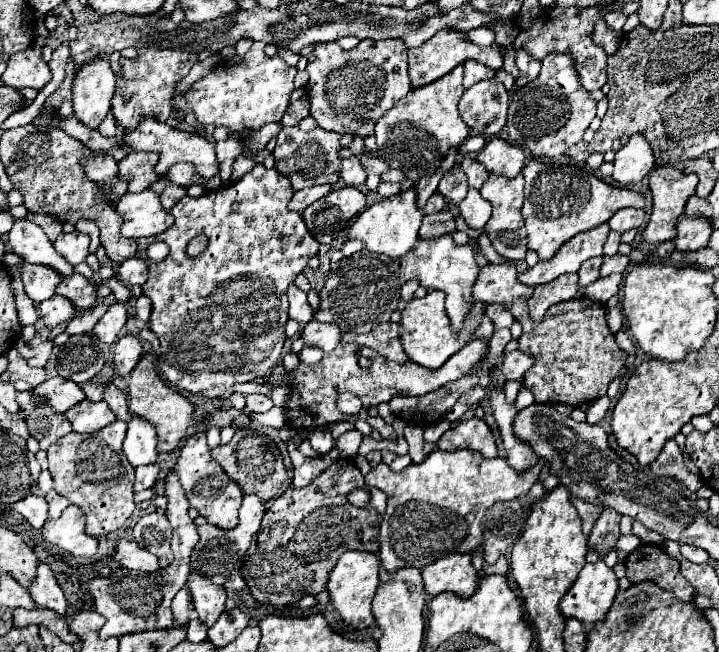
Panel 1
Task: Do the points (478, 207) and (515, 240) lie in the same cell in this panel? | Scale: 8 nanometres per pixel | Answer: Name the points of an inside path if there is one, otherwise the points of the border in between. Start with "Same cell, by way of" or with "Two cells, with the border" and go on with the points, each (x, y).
Two cells, with the border (480, 191), (482, 198), (485, 198), (491, 204), (492, 207), (491, 218), (490, 220), (488, 220), (488, 223), (485, 225), (484, 229)

